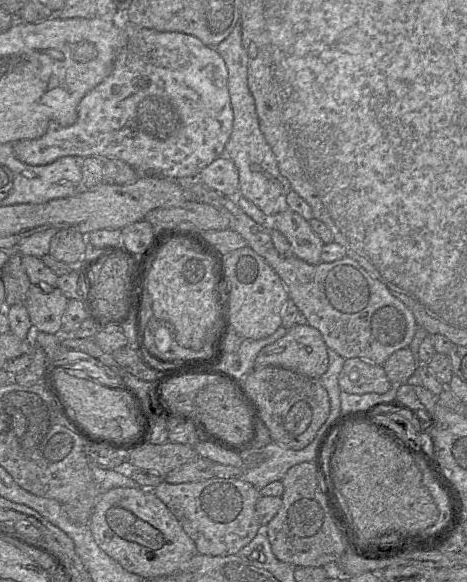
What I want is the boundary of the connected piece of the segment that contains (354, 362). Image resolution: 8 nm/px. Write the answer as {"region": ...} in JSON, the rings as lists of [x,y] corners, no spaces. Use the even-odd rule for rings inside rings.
{"region":[[[360,358],[345,359],[338,384],[341,391],[350,394],[383,394],[393,386],[381,365]]]}

